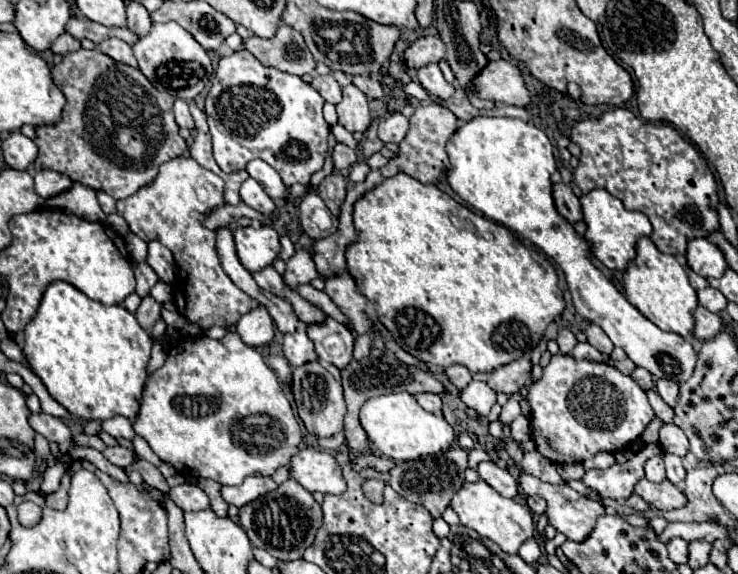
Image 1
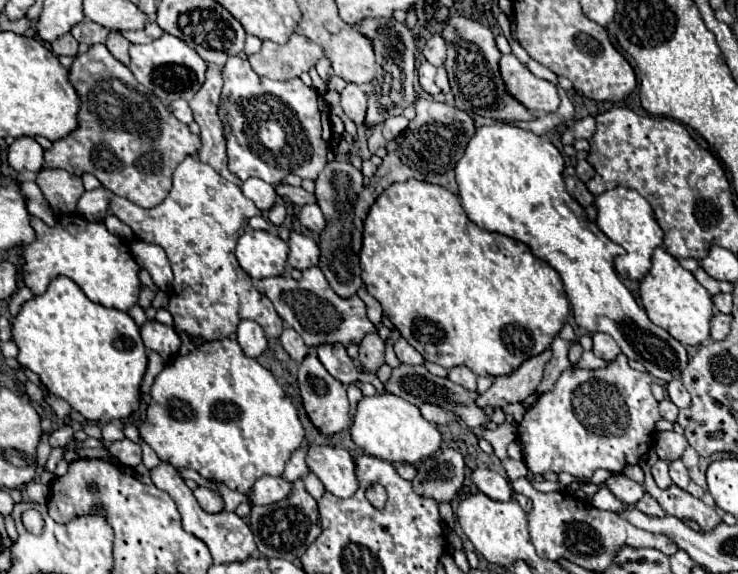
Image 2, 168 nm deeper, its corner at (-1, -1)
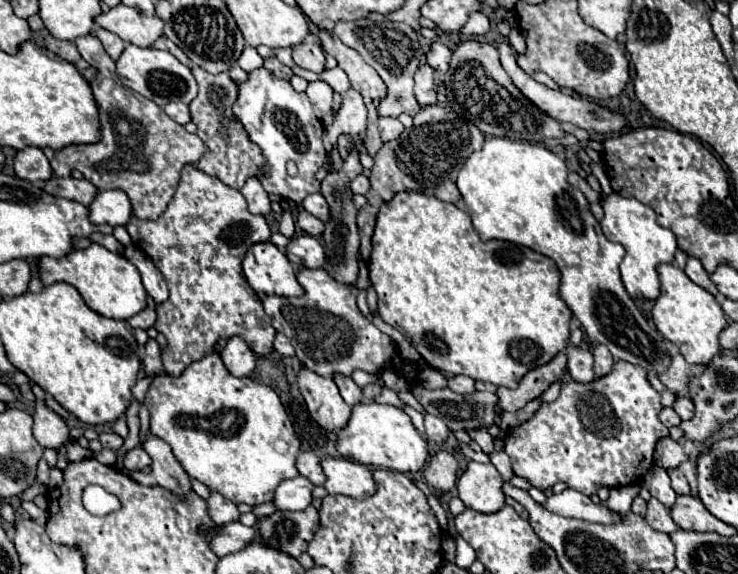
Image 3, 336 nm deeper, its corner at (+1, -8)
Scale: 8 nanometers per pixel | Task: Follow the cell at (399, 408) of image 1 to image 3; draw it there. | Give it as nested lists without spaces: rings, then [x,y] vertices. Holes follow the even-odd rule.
[[[357,403],[351,411],[349,423],[337,433],[335,447],[341,457],[357,461],[361,465],[373,465],[383,469],[393,469],[399,473],[415,473],[427,461],[427,443],[411,425],[409,415],[405,411],[379,405],[379,403]]]

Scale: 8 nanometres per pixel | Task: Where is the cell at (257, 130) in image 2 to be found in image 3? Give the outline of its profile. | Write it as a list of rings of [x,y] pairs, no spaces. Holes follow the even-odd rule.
[[[261,67],[249,73],[247,83],[239,83],[237,103],[263,105],[261,127],[251,129],[249,133],[269,161],[269,177],[259,177],[259,181],[263,183],[263,189],[269,195],[279,195],[281,199],[295,201],[295,203],[301,203],[307,195],[317,193],[319,181],[315,179],[315,173],[323,167],[327,151],[323,149],[323,143],[321,143],[323,123],[315,117],[313,105],[307,99],[307,95],[295,91],[289,81],[279,79],[265,67]],[[289,161],[293,161],[299,169],[295,177],[291,177],[285,169]]]

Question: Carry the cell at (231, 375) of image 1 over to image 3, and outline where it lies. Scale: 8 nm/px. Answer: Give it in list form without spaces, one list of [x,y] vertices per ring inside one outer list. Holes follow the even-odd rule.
[[[217,353],[191,363],[179,377],[157,375],[147,389],[145,407],[151,413],[153,435],[171,445],[173,455],[181,463],[181,467],[191,477],[205,483],[211,491],[221,493],[233,503],[269,503],[273,501],[273,493],[281,481],[299,475],[295,459],[299,455],[301,443],[277,393],[271,387],[249,377],[233,377],[225,369]]]

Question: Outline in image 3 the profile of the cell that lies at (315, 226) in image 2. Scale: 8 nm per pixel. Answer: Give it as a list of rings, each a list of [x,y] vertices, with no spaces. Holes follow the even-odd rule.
[[[301,211],[301,213],[299,213],[297,223],[299,223],[299,227],[301,227],[305,233],[309,233],[309,235],[313,235],[313,237],[319,237],[319,235],[323,233],[323,229],[325,229],[323,221],[319,221],[317,217],[313,217],[313,215],[307,213],[307,211]]]

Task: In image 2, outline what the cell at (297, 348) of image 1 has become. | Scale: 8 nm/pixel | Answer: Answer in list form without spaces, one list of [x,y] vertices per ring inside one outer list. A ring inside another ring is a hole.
[[[285,328],[283,334],[279,336],[279,340],[281,340],[281,346],[287,350],[287,354],[289,354],[297,364],[303,362],[303,358],[305,358],[307,352],[309,352],[309,346],[303,342],[303,338],[301,338],[293,328]]]

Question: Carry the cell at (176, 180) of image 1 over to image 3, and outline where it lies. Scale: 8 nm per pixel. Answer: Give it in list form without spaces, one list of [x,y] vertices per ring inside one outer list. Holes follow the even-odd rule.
[[[185,165],[181,171],[179,187],[169,203],[169,209],[165,209],[165,213],[153,221],[131,217],[125,229],[129,231],[133,243],[151,257],[151,261],[163,273],[169,287],[169,299],[157,305],[155,325],[155,329],[163,333],[167,339],[167,347],[163,351],[163,365],[167,375],[179,377],[185,371],[185,367],[189,367],[193,361],[199,361],[205,355],[213,353],[215,343],[221,337],[239,335],[255,355],[265,357],[273,351],[275,329],[271,325],[271,317],[265,313],[261,299],[247,283],[241,267],[247,249],[255,243],[269,241],[271,229],[263,215],[253,215],[247,211],[247,201],[237,189],[227,187],[217,177],[201,173],[195,165]]]

